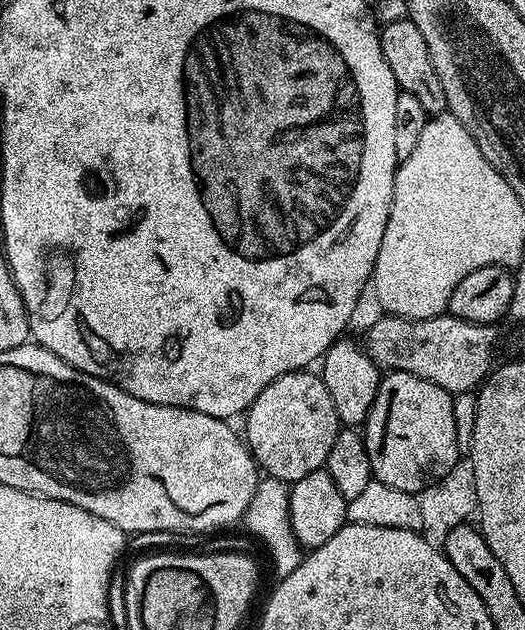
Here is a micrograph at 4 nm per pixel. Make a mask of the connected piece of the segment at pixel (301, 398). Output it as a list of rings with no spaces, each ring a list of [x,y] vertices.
[[[294,370],[275,379],[270,386],[263,388],[244,415],[244,441],[256,465],[265,469],[264,473],[270,478],[278,478],[280,482],[292,484],[303,480],[307,472],[322,469],[327,460],[327,452],[331,452],[331,444],[335,444],[335,436],[339,429],[335,404],[331,404],[331,396],[324,382],[316,373],[309,374],[305,370]]]

